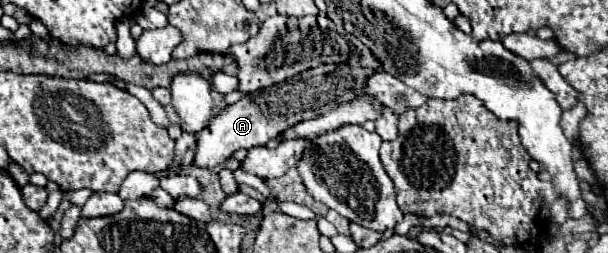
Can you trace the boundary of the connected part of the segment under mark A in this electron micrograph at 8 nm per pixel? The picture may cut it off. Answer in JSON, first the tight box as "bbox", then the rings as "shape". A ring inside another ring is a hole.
{"bbox":[194,64,374,168],"shape":[[[324,64],[306,72],[300,72],[276,86],[258,90],[256,94],[246,94],[240,102],[226,106],[198,136],[196,136],[196,154],[194,166],[214,168],[226,162],[240,148],[264,146],[268,140],[276,138],[288,126],[296,122],[322,116],[336,108],[340,102],[350,102],[364,92],[366,78],[374,70],[368,68],[350,68],[348,64]],[[280,116],[286,124],[280,126]]]}

